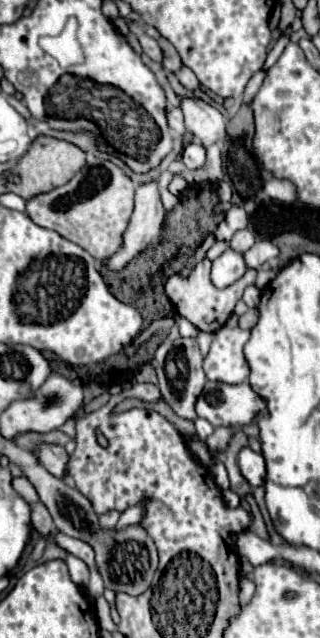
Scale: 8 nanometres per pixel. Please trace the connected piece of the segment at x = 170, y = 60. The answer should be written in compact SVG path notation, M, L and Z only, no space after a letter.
M159 39L159 47L161 47L161 51L163 51L163 67L165 67L165 71L169 71L169 73L177 73L179 69L181 69L181 57L179 57L179 53L175 51L175 47L167 41L167 39Z

